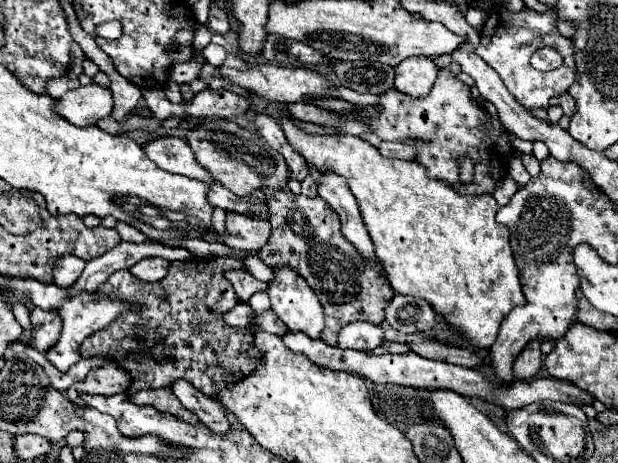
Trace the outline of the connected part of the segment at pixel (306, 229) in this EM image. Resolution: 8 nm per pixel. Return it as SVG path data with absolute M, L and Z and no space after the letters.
M283 187L279 191L275 189L263 189L269 191L267 203L271 209L271 225L273 233L259 251L259 257L269 265L269 267L281 267L281 265L291 265L303 279L309 283L309 287L317 293L323 309L325 309L325 329L321 333L321 339L329 345L337 345L337 333L343 325L353 323L353 321L367 321L379 325L383 321L383 309L387 307L387 301L391 299L391 285L387 279L381 277L379 267L375 267L371 261L363 261L355 247L341 235L341 223L335 211L319 199L319 197L305 197L305 195L295 195L289 191L289 187Z

